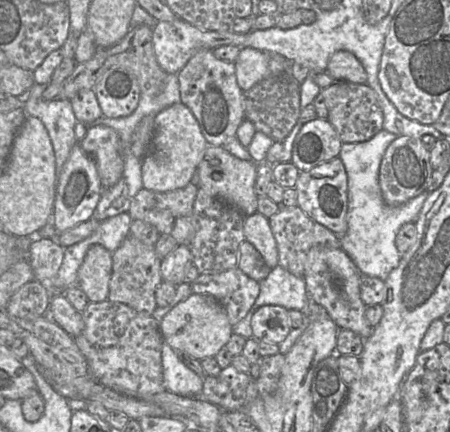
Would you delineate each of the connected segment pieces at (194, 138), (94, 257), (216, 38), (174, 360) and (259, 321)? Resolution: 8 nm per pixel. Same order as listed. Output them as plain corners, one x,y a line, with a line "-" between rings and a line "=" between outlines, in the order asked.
173,104
160,111
154,116
150,148
142,160
143,188
165,192
185,187
197,171
207,146
197,119
184,104
=
99,244
89,247
78,269
77,286
89,302
107,299
112,272
112,253
=
181,19
172,22
157,21
152,29
152,45
159,66
168,74
178,74
200,50
213,50
220,46
246,47
246,34
203,31
=
163,343
161,358
165,390
181,396
199,396
202,393
203,379
180,360
169,344
=
264,305
251,319
252,338
279,345
291,331
289,310
278,305

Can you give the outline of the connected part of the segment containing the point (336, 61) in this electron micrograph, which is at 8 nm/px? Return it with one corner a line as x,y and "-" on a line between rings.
339,50
331,55
326,73
335,81
366,84
368,79
367,73
358,58
346,50

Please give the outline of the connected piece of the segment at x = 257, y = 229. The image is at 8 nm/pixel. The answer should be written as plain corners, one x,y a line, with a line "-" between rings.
259,212
246,216
243,232
245,239
260,252
265,263
271,269
275,268
279,263
279,256
269,219

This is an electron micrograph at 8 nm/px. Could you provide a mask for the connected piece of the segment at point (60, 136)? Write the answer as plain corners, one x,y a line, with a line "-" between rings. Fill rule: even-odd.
34,83
23,98
21,107
27,116
38,118
46,127
55,155
57,181
73,146
80,141
80,133
87,126
77,121
70,100
45,101
42,93
46,85

